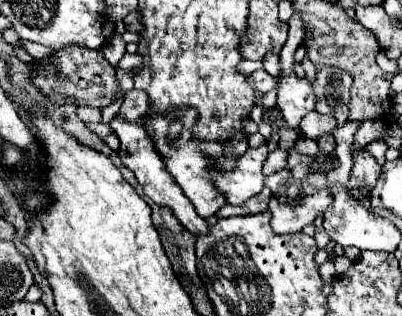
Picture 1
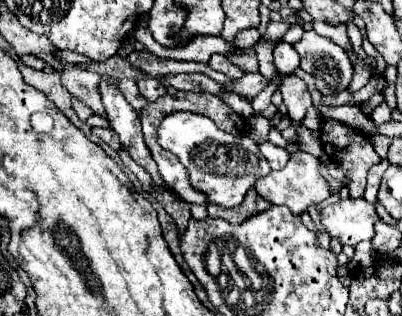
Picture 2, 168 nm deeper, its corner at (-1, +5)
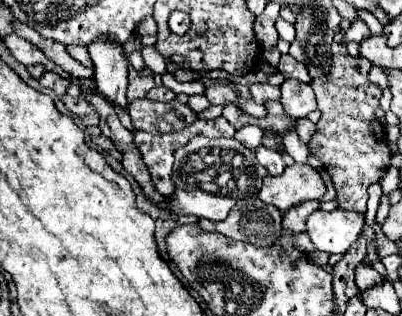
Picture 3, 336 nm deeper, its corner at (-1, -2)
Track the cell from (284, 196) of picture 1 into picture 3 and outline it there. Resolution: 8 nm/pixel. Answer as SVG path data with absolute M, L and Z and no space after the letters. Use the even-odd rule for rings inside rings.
M301 163L285 167L285 171L277 177L267 175L259 191L259 199L263 203L275 205L279 211L287 211L289 207L309 199L321 199L323 195L325 185L319 171Z

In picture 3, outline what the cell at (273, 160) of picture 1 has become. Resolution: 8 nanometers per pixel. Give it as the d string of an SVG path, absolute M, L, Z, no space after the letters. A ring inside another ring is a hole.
M257 147L255 149L255 157L257 157L257 161L269 171L269 175L279 175L279 173L283 173L283 169L285 169L285 163L283 163L283 159L281 159L281 155L277 153L277 151L273 151L273 149L269 149L269 147Z

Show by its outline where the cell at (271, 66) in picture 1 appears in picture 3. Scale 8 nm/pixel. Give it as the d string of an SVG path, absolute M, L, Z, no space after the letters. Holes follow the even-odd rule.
M283 55L277 69L285 79L297 79L297 81L303 81L303 83L311 83L311 77L309 77L305 63L299 63L291 55Z

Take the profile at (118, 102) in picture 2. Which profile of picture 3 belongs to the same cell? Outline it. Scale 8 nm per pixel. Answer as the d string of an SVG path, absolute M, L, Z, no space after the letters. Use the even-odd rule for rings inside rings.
M91 43L87 51L95 63L97 91L103 93L111 103L127 107L125 91L129 61L123 55L123 47L119 47L119 43Z

